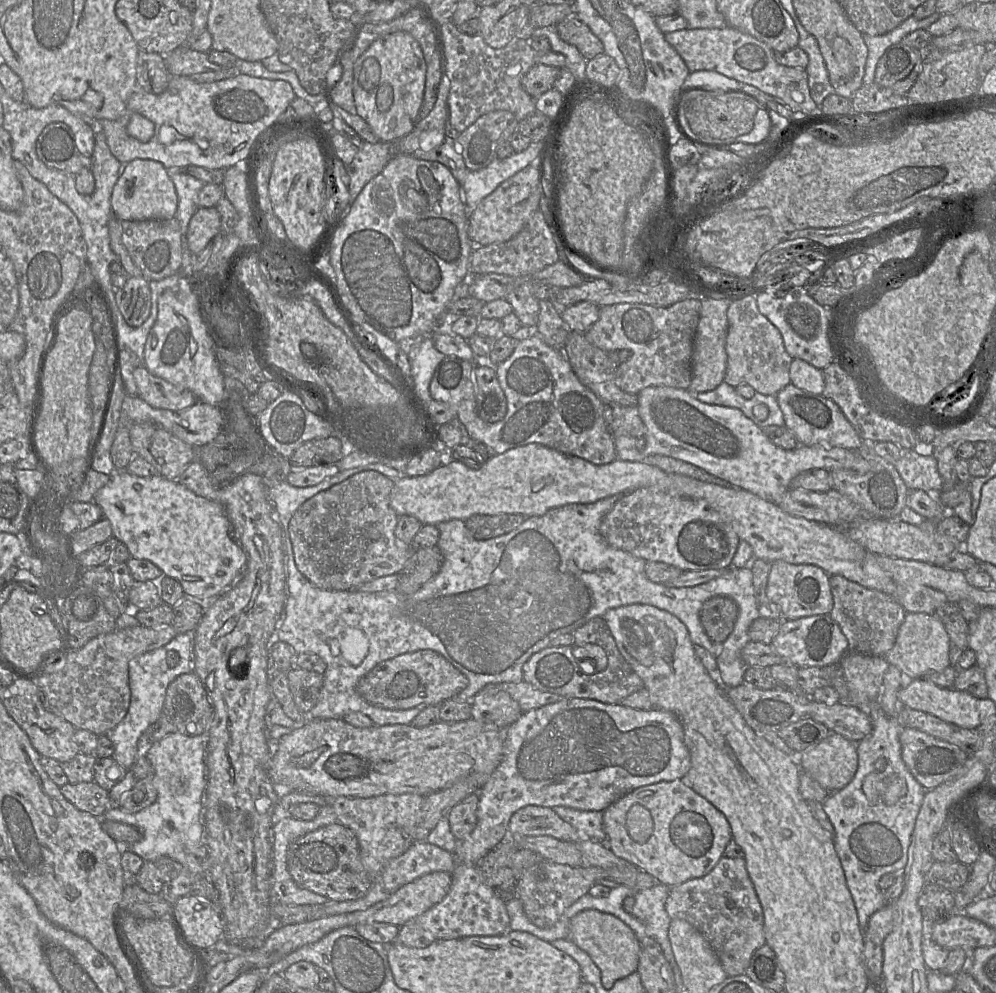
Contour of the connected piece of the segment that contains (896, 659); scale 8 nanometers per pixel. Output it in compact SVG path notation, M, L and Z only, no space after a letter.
M906 613L894 646L884 656L888 664L896 666L906 680L926 678L950 666L950 638L943 622L934 614Z

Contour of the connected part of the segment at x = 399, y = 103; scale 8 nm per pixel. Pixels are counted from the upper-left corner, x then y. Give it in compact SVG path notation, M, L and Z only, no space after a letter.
M398 31L378 38L353 65L353 97L360 116L381 142L396 141L418 121L425 88L426 63L418 41Z

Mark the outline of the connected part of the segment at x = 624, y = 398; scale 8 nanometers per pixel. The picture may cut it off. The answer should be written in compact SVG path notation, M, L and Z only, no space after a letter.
M571 332L564 346L564 355L580 382L590 389L606 406L636 406L637 395L621 390L615 383L615 372L618 365L629 359L630 351L606 352L592 345L584 333Z

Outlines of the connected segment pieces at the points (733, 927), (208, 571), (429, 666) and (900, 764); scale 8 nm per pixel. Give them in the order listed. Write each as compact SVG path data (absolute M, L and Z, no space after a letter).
M720 858L705 876L670 887L665 909L671 919L682 919L707 939L728 977L746 974L753 953L766 941L763 912L744 858Z
M114 468L110 474L108 483L96 492L93 502L100 507L103 517L110 522L113 537L127 547L130 557L149 560L161 570L162 575L178 580L186 597L200 602L208 602L209 604L218 596L233 588L244 574L247 565L247 556L242 547L230 537L231 524L223 505L218 501L196 495L177 480L168 480L160 475L138 477L130 474L127 470L118 471L117 468Z
M426 649L380 662L359 679L356 691L373 706L406 710L422 704L425 704L426 708L439 707L443 702L456 697L468 684L468 678L443 655Z
M879 696L868 706L867 713L871 719L872 731L861 741L853 742L858 755L857 771L847 786L830 793L822 803L834 828L834 848L845 874L862 933L865 932L871 915L887 905L884 891L878 887L880 878L888 873L903 872L906 867L911 835L925 794L925 789L910 773L902 759L899 736L903 727L897 717L889 717L884 713L879 705Z

